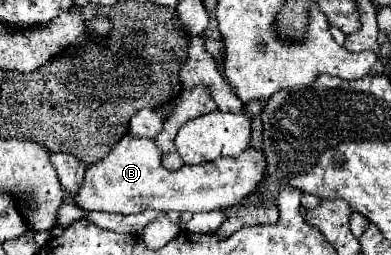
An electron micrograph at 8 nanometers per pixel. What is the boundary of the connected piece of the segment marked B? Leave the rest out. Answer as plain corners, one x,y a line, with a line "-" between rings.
126,134
112,146
108,156
100,162
88,164
84,182
74,196
76,206
82,210
98,212
212,212
226,210
240,204
246,196
254,194
266,178
266,156
262,150
246,148
238,158
216,158
200,166
182,166
180,170
166,170
160,162
162,152
148,144
136,144
136,138

